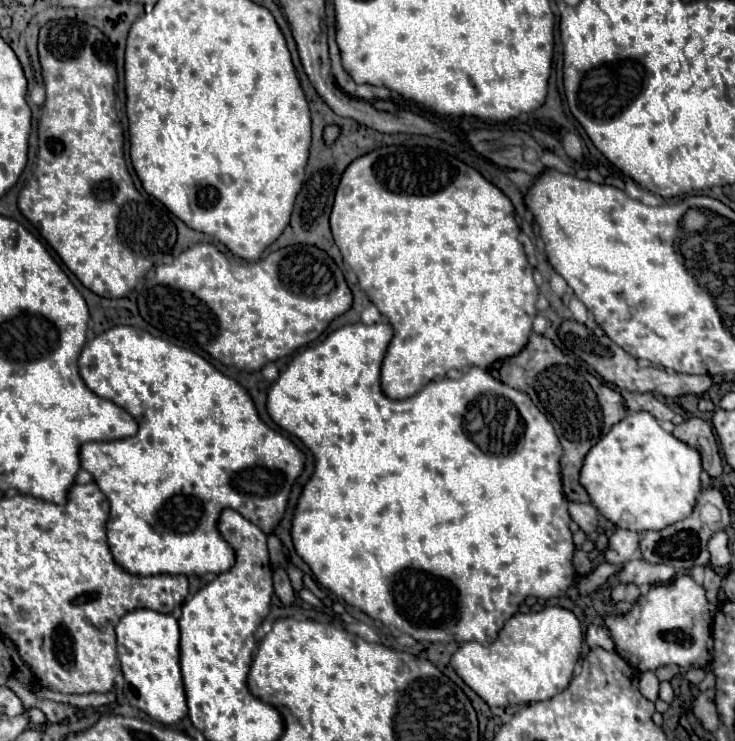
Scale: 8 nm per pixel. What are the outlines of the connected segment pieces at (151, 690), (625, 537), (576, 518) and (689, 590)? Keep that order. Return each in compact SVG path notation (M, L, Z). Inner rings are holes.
M133 610L127 612L119 624L117 632L117 654L121 660L121 670L125 676L123 694L131 706L147 712L153 720L161 724L177 724L187 716L185 690L179 670L179 624L171 614L161 614L155 610Z
M617 530L605 548L605 560L609 564L623 564L631 560L631 556L637 552L637 542L639 534L629 532L629 530Z
M569 502L569 514L573 518L573 522L579 524L581 530L585 532L593 532L597 528L597 508L593 504L581 504L581 502Z
M689 574L677 576L669 584L655 584L649 588L647 594L643 594L635 604L633 604L633 614L631 610L623 618L605 618L605 624L611 632L611 638L615 640L617 654L623 656L635 670L655 670L663 664L677 664L681 668L689 666L711 666L711 652L713 652L713 638L711 638L711 622L715 616L715 606L707 600L705 588L697 584Z

